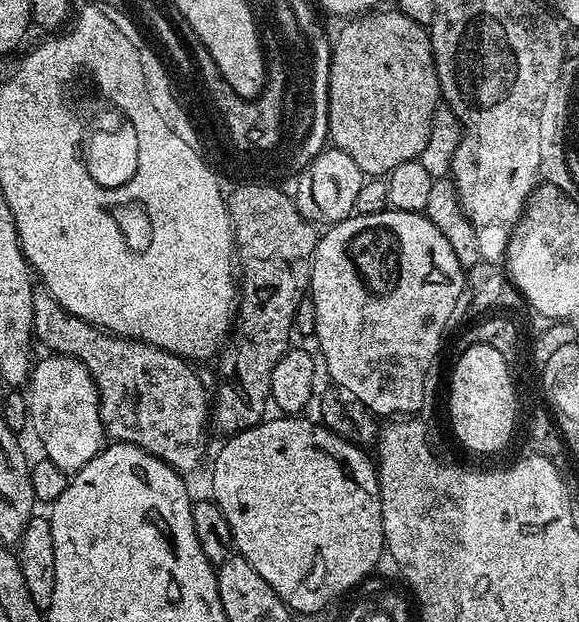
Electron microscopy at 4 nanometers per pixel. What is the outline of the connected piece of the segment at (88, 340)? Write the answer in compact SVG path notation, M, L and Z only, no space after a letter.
M44 289L33 293L33 334L36 342L41 343L50 352L69 355L88 369L97 386L101 402L101 420L105 434L118 443L130 443L141 447L147 453L159 457L167 465L182 473L193 471L205 455L205 423L211 419L211 399L205 396L205 387L201 379L192 371L190 364L177 355L167 353L150 343L141 343L138 339L122 339L111 335L100 327L93 327L87 321L67 313L55 297Z

